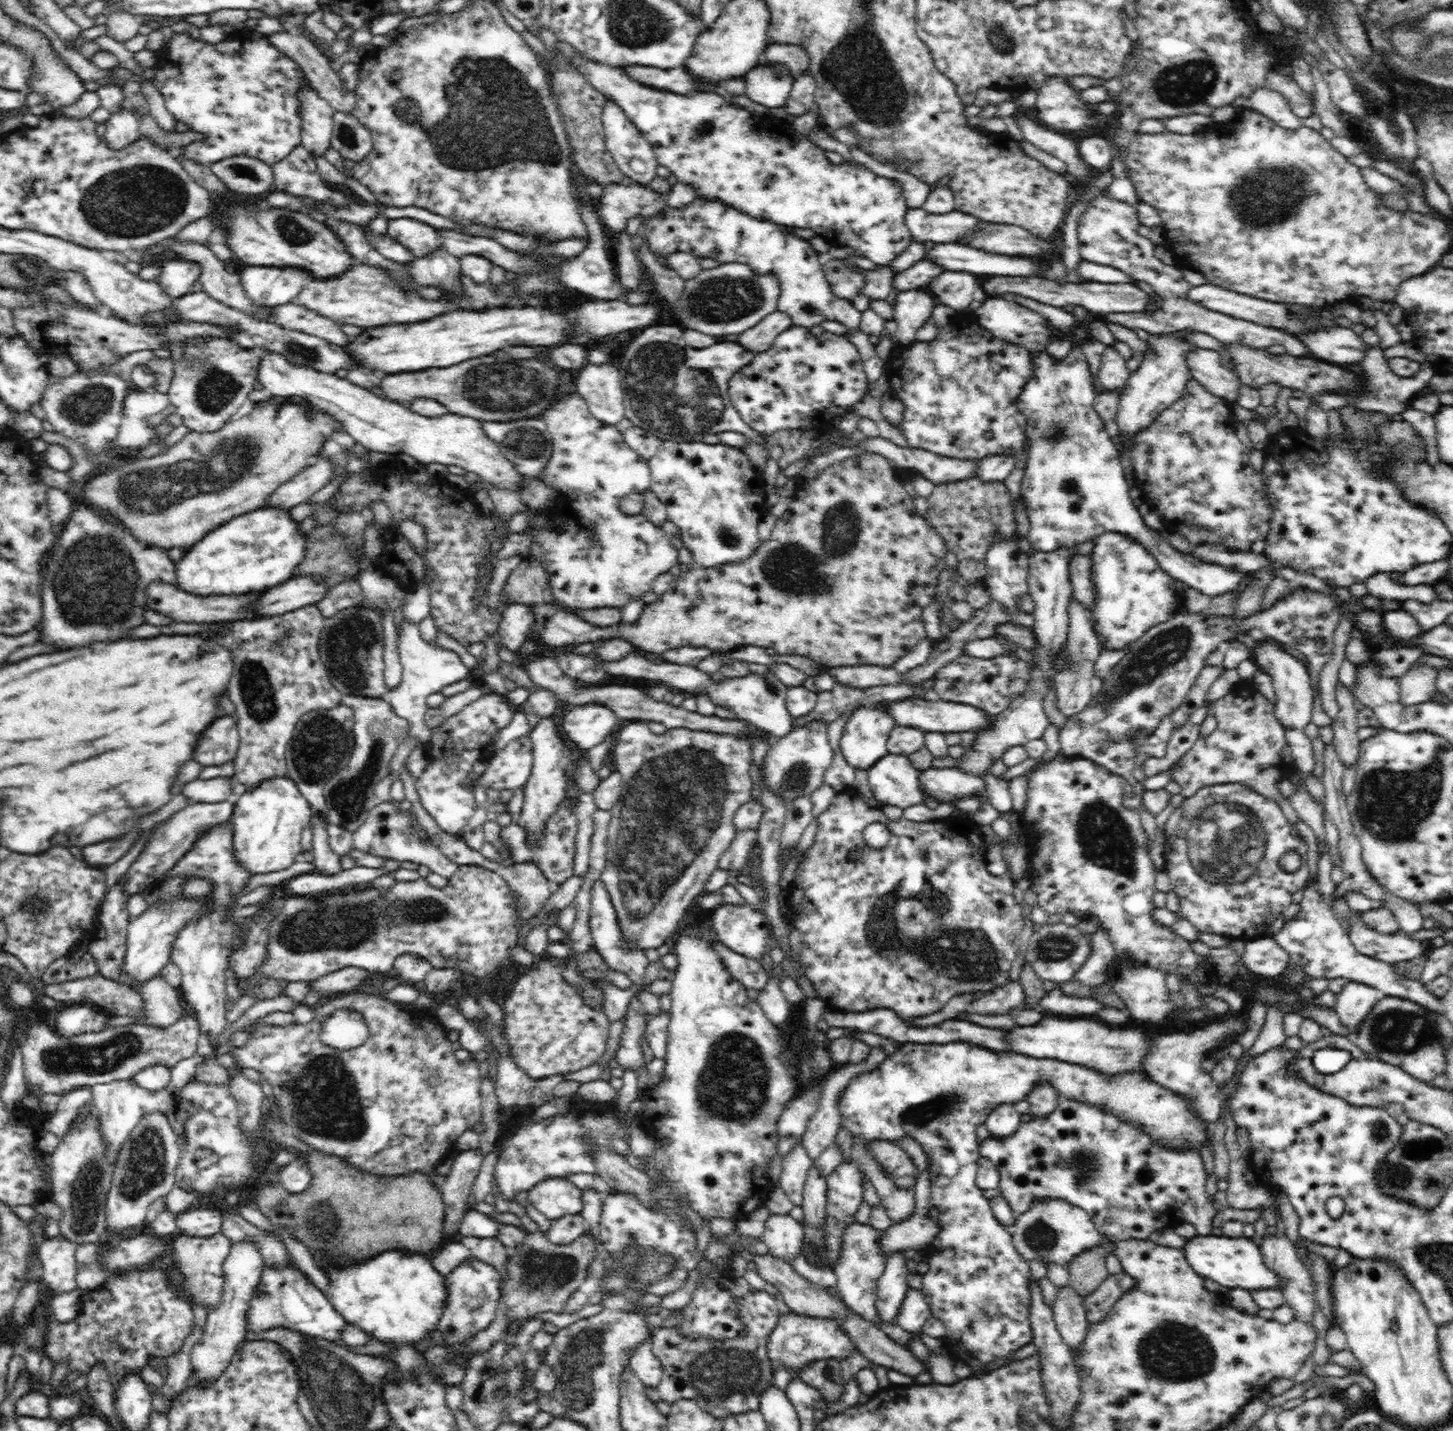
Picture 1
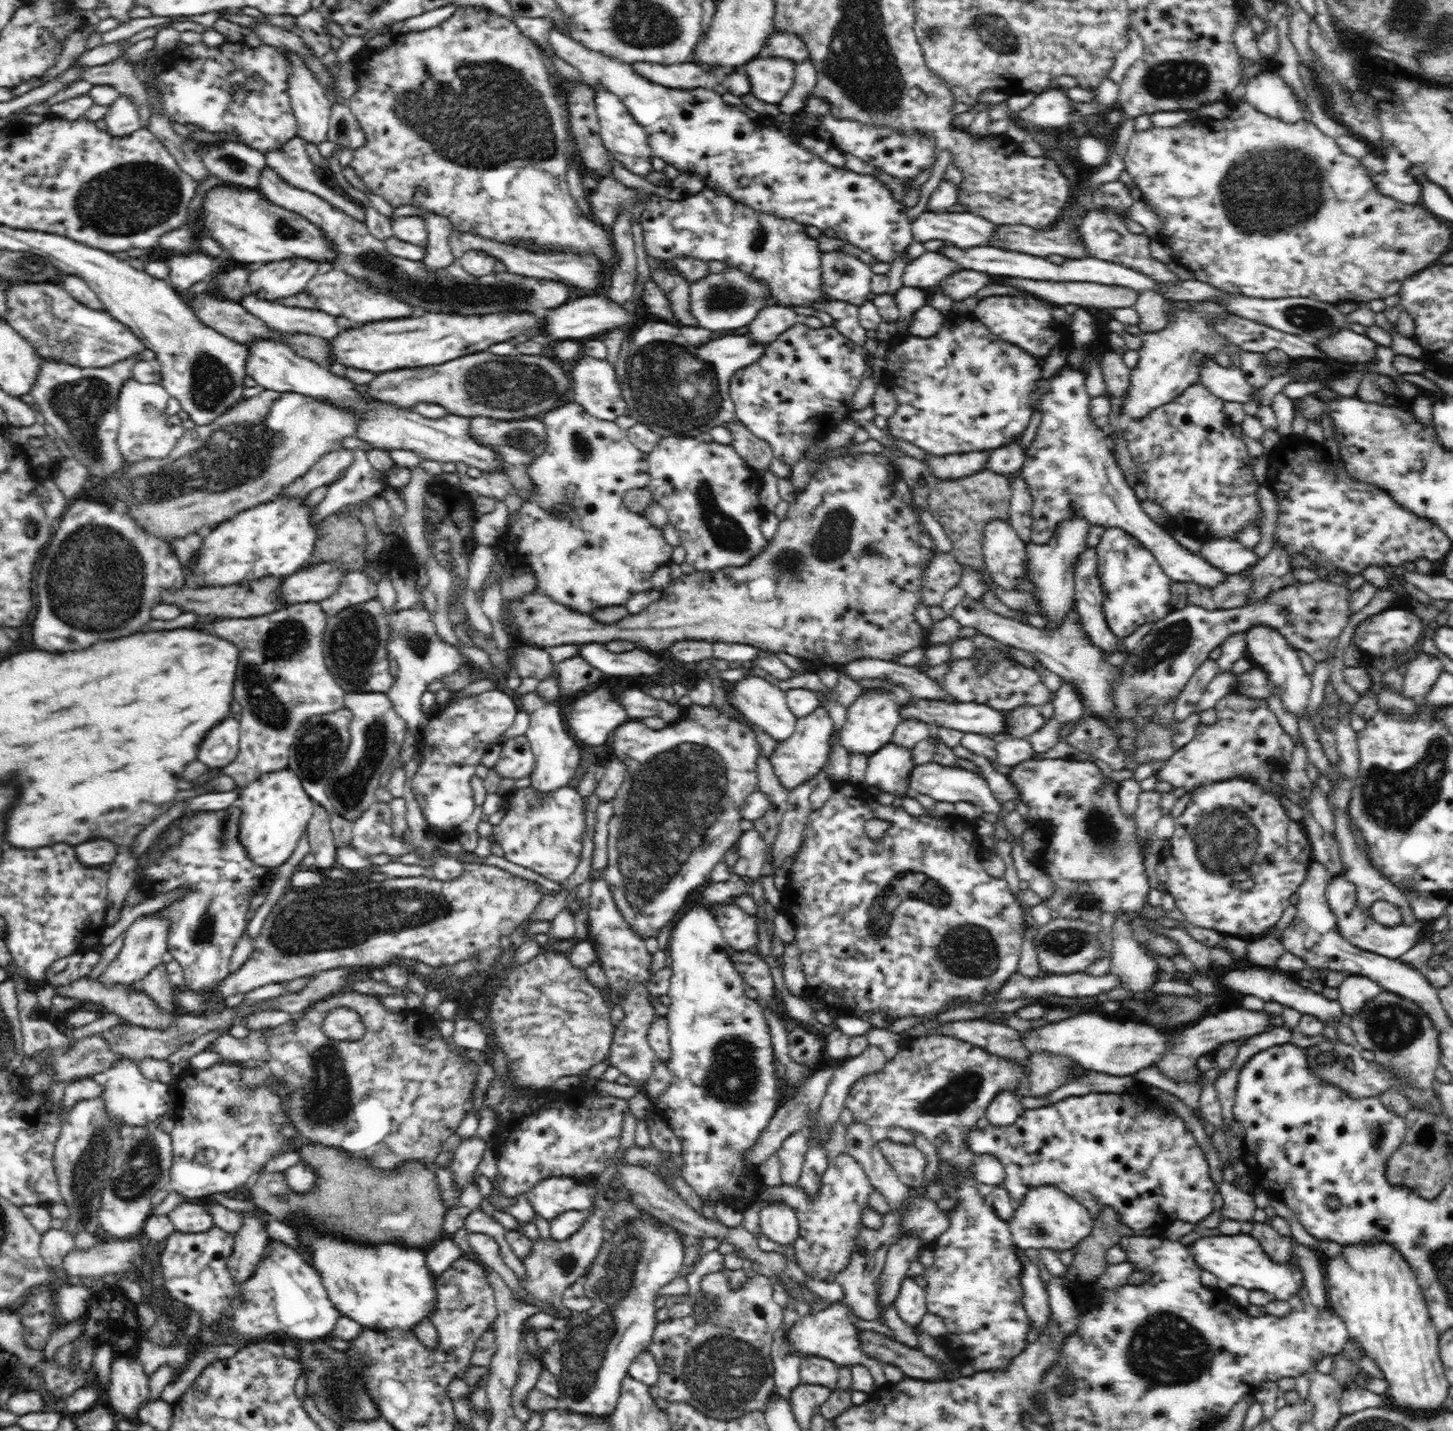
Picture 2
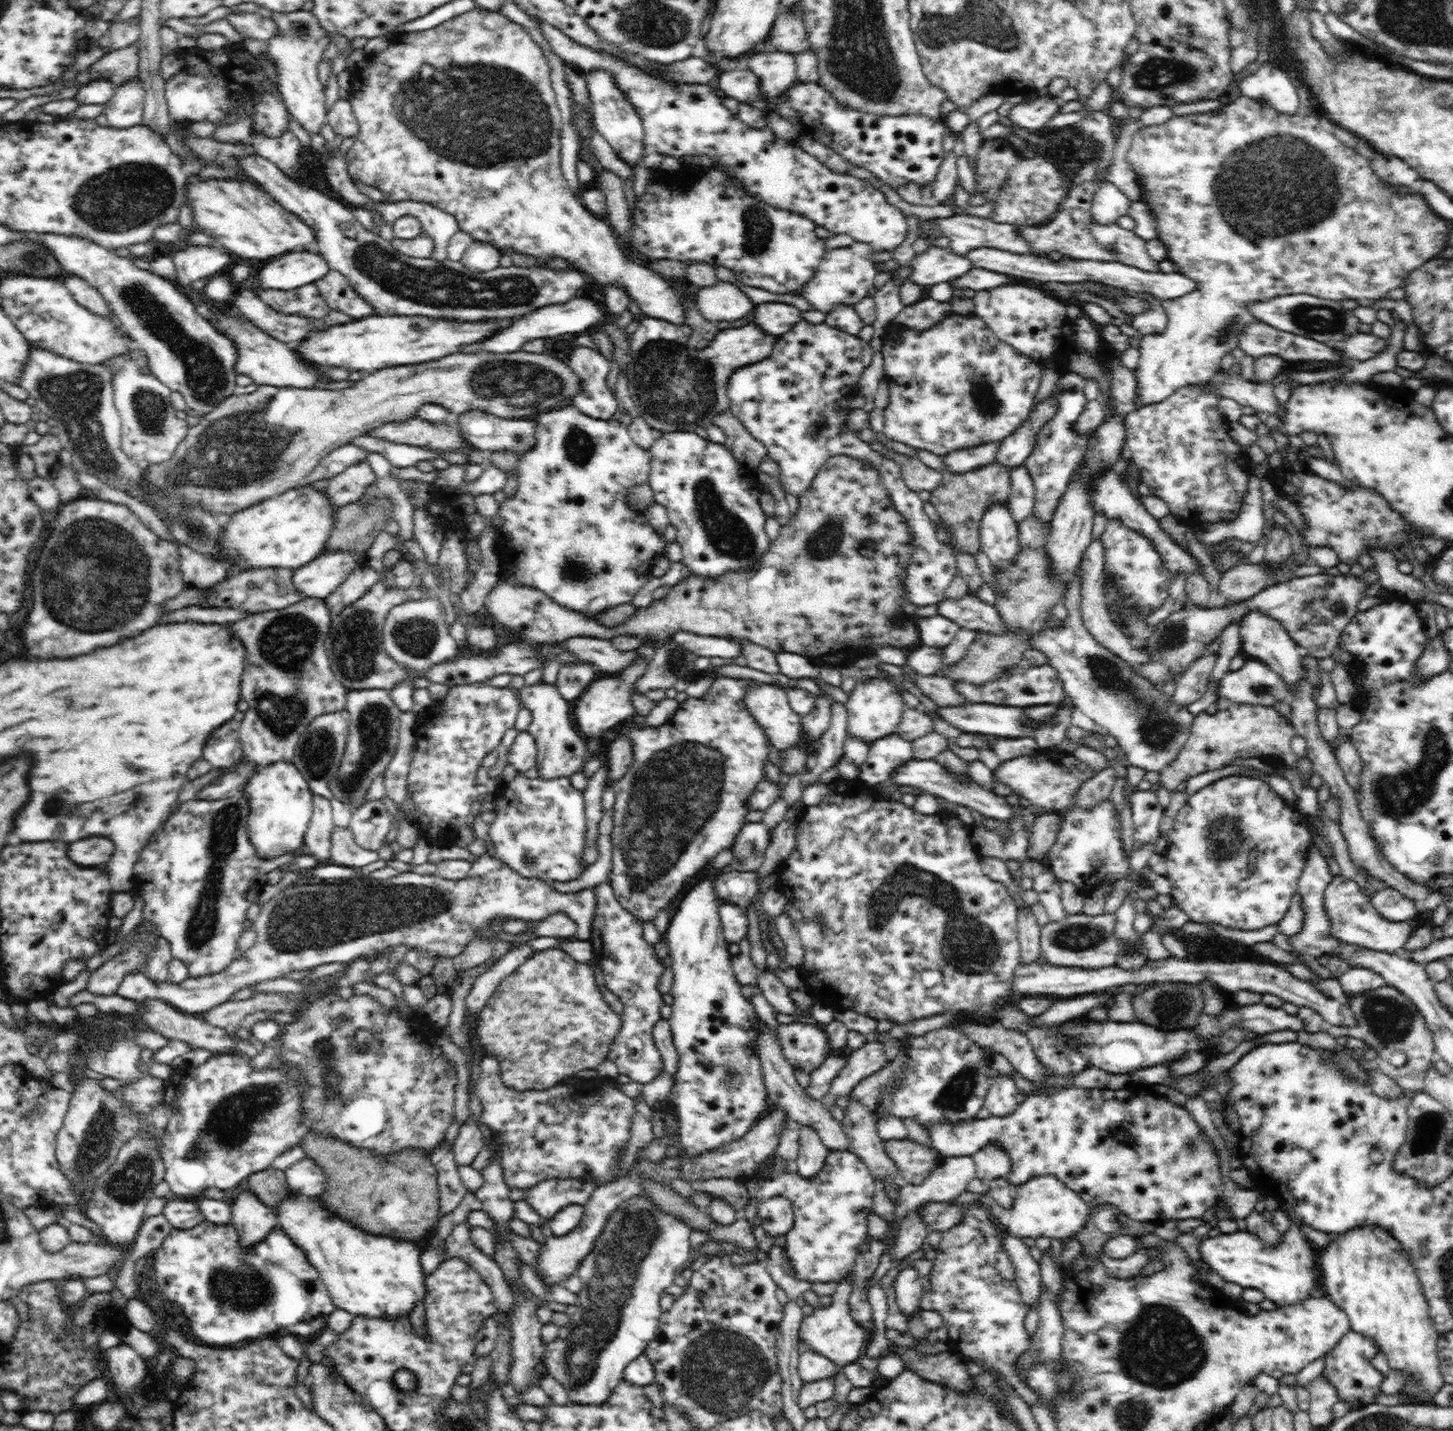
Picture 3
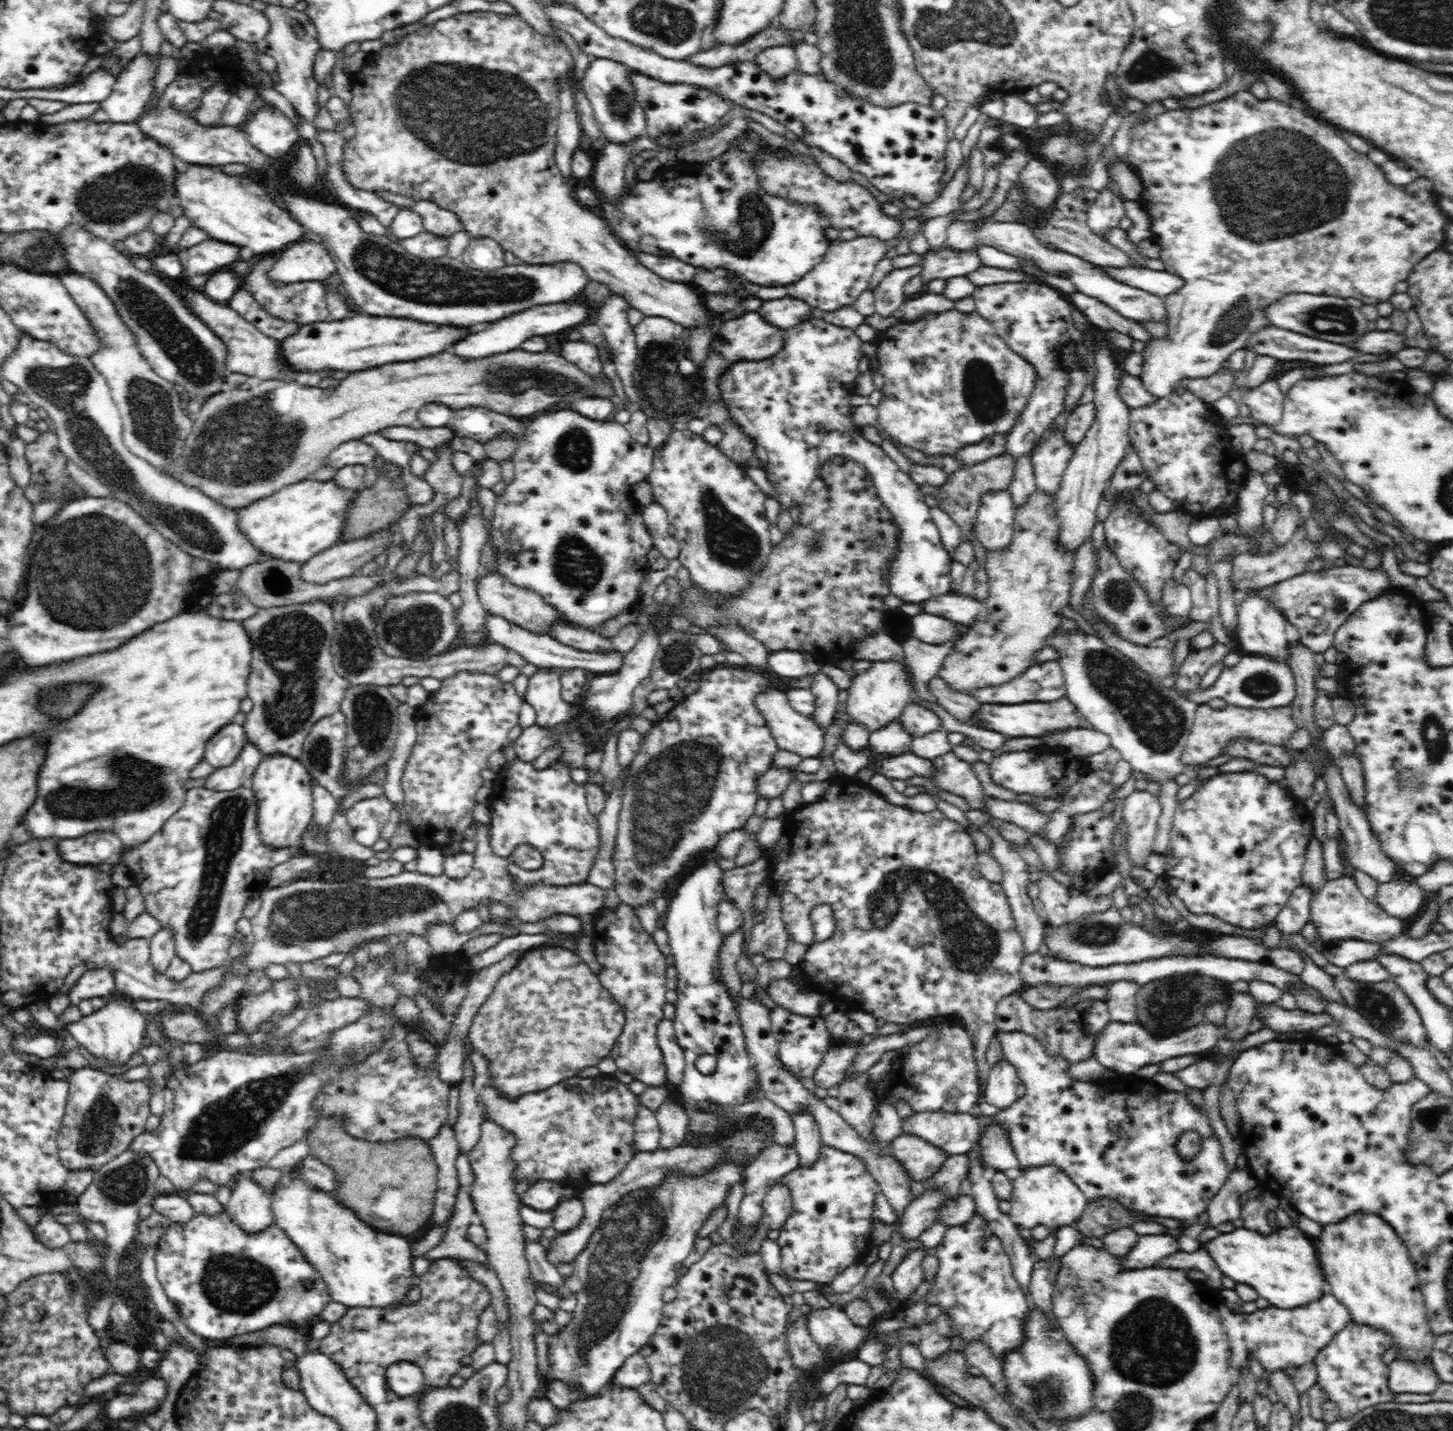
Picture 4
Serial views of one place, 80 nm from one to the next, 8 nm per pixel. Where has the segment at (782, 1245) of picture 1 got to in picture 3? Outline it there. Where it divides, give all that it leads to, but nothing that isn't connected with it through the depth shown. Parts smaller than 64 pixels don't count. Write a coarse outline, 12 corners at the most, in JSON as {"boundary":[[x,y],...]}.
{"boundary":[[788,1199],[759,1202],[754,1224],[771,1237],[786,1236],[794,1226]]}

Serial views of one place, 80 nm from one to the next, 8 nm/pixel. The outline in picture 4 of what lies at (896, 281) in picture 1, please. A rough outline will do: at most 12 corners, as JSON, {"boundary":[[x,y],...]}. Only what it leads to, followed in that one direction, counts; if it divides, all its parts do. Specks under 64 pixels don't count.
{"boundary":[[980,248],[927,252],[925,283],[966,276],[983,265]]}

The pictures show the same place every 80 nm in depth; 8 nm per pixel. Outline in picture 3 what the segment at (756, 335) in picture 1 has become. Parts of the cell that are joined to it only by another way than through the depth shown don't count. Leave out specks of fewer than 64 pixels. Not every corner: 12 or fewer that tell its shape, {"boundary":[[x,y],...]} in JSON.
{"boundary":[[783,302],[755,306],[753,322],[779,337],[803,320]]}

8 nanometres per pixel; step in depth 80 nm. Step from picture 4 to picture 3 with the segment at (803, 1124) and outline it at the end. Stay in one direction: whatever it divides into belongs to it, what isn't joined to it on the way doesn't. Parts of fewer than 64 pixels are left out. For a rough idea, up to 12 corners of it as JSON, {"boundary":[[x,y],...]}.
{"boundary":[[810,1127],[800,1130],[798,1175],[814,1179],[832,1150]]}

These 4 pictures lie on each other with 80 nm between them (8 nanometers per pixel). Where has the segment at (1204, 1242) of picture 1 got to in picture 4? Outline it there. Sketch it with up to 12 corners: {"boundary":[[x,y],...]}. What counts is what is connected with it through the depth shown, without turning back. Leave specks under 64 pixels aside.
{"boundary":[[1296,1221],[1204,1244],[1224,1276],[1269,1304],[1330,1293],[1314,1240]]}

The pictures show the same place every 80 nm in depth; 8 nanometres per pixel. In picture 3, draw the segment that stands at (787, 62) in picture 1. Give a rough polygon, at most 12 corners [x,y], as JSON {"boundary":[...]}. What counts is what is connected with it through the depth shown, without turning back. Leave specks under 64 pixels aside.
{"boundary":[[789,8],[768,36],[771,50],[796,55],[810,48],[802,17]]}

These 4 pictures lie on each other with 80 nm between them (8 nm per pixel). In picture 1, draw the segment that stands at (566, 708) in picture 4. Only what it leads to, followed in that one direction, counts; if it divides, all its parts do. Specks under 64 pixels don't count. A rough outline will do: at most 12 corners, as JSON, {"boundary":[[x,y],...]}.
{"boundary":[[553,716],[530,730],[533,767],[517,824],[529,840],[565,800],[575,747]]}

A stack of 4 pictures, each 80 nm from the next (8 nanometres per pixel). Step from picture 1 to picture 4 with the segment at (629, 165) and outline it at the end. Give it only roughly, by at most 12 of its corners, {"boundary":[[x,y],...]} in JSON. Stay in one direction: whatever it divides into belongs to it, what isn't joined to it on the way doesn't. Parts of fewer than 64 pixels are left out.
{"boundary":[[591,58],[581,81],[607,141],[644,135],[632,70]]}

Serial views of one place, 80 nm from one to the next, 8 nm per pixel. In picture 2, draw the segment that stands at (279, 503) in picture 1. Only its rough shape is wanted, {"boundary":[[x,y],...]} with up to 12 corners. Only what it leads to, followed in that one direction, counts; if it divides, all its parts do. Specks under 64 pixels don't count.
{"boundary":[[348,448],[322,456],[280,495],[305,498],[354,462]]}

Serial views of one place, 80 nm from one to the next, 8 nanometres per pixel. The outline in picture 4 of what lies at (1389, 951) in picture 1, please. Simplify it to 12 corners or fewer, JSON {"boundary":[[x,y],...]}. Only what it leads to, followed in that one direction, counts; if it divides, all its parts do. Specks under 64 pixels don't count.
{"boundary":[[1348,876],[1312,895],[1324,942],[1388,943],[1407,930]]}

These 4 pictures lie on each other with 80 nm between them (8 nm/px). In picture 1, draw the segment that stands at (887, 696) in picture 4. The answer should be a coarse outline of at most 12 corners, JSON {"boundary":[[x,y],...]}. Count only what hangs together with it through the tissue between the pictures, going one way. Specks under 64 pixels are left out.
{"boundary":[[885,704],[858,707],[839,742],[852,768],[886,756],[896,723]]}

